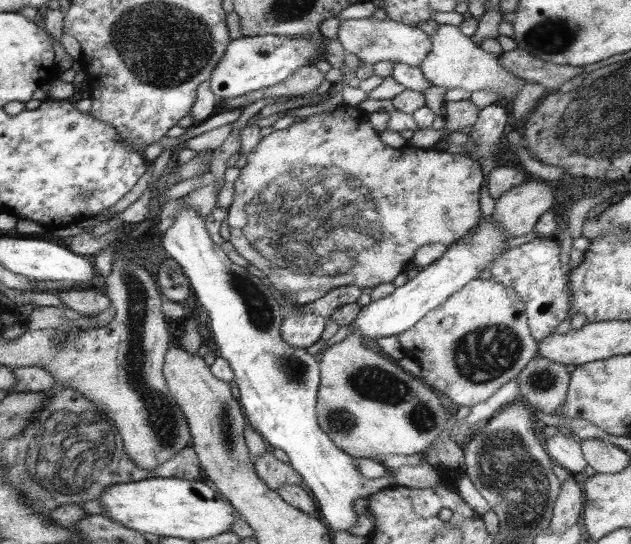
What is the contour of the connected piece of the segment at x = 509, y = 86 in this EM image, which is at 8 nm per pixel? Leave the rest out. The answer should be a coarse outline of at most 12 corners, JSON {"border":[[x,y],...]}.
{"border":[[439,25],[419,65],[433,87],[511,105],[525,81],[459,27]]}

